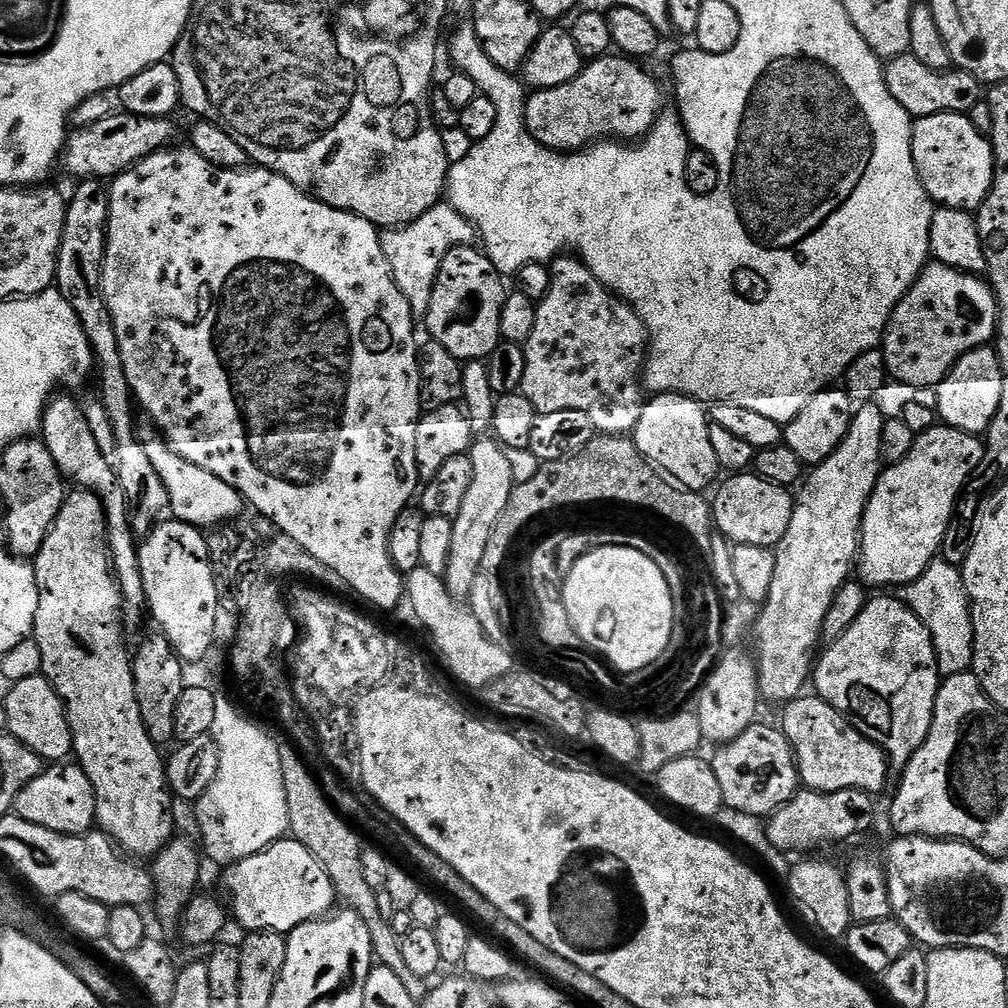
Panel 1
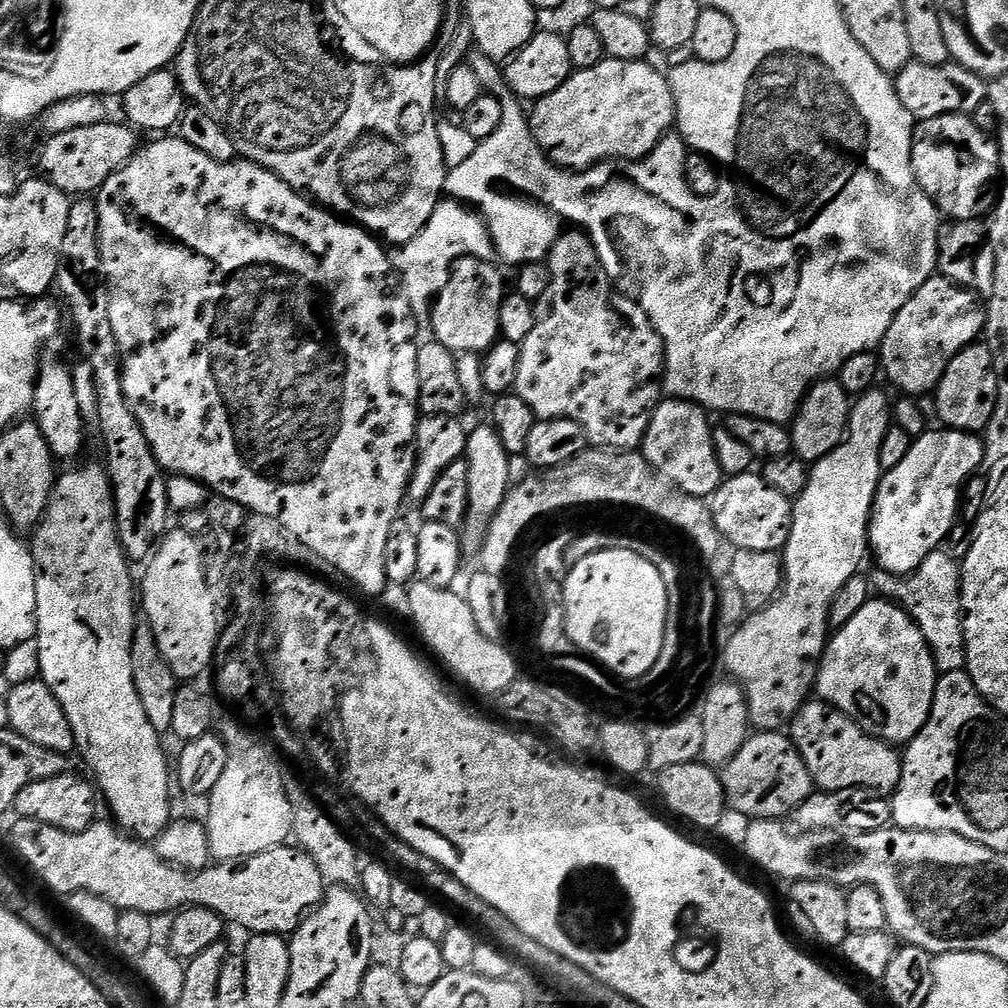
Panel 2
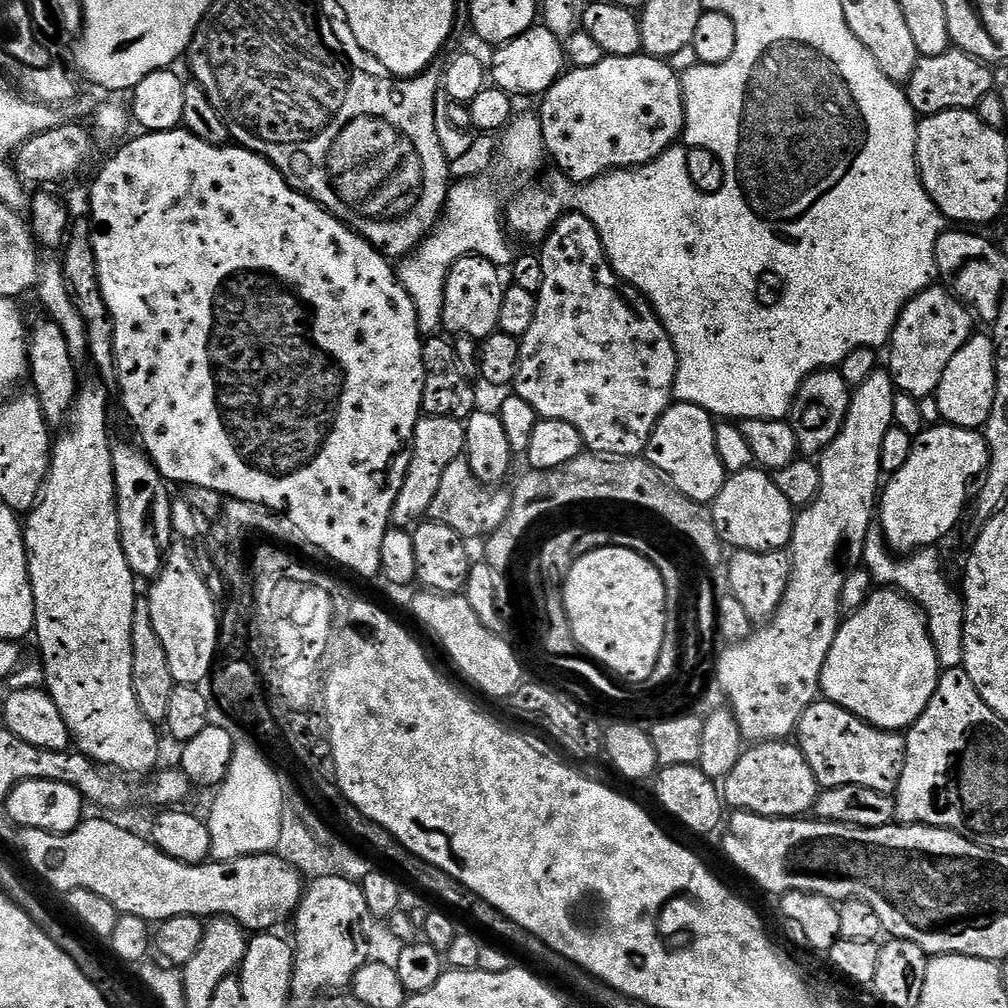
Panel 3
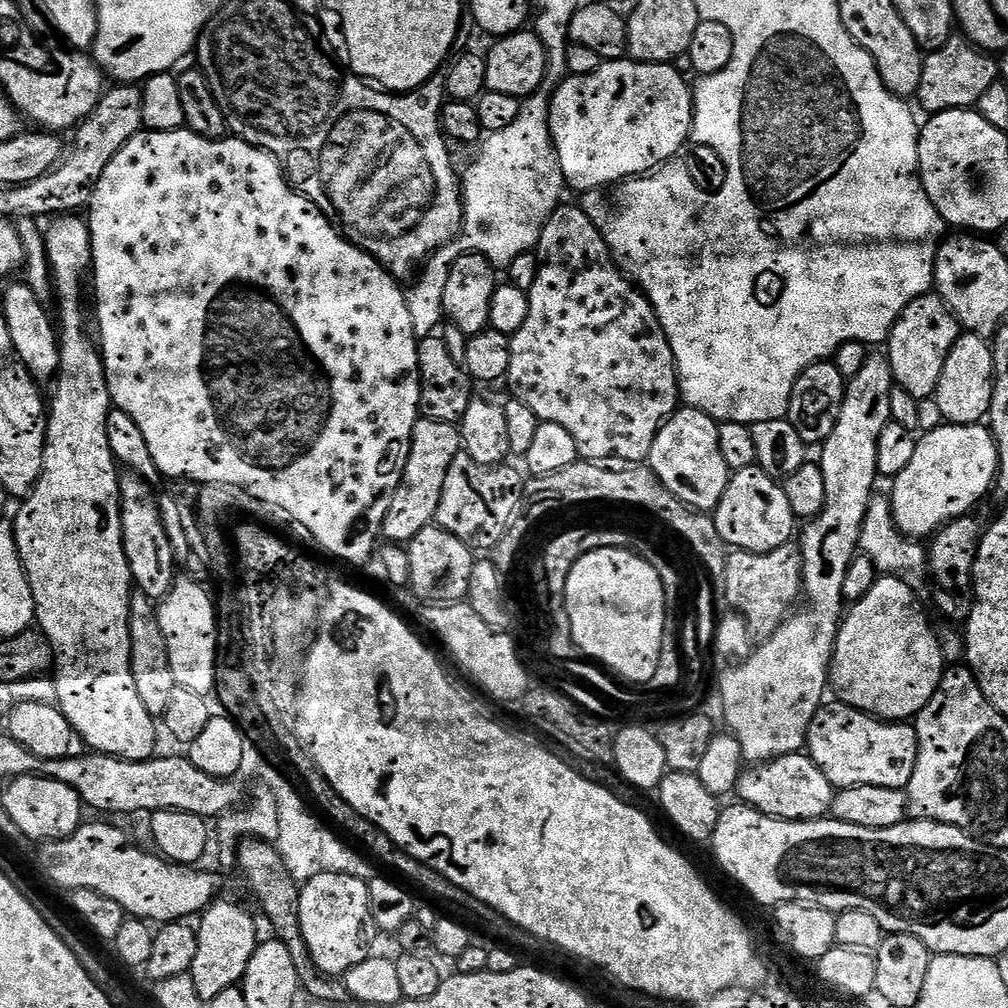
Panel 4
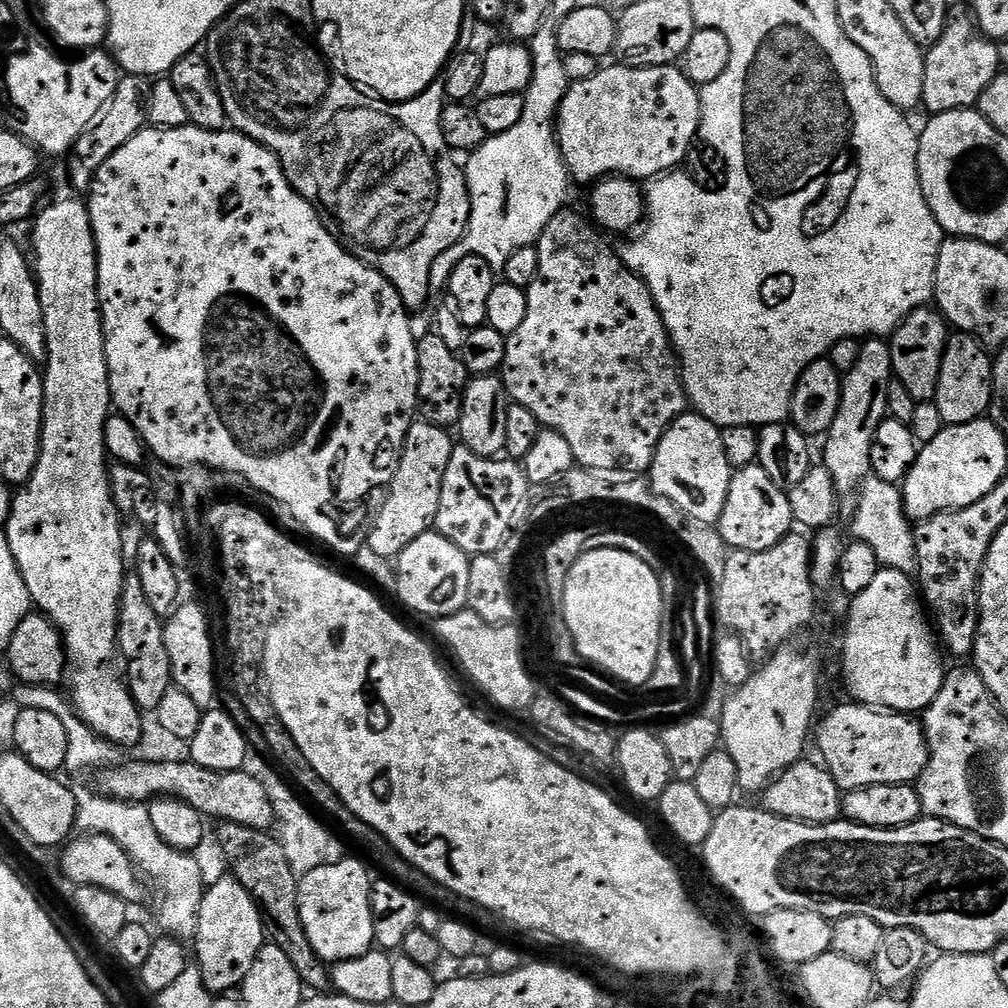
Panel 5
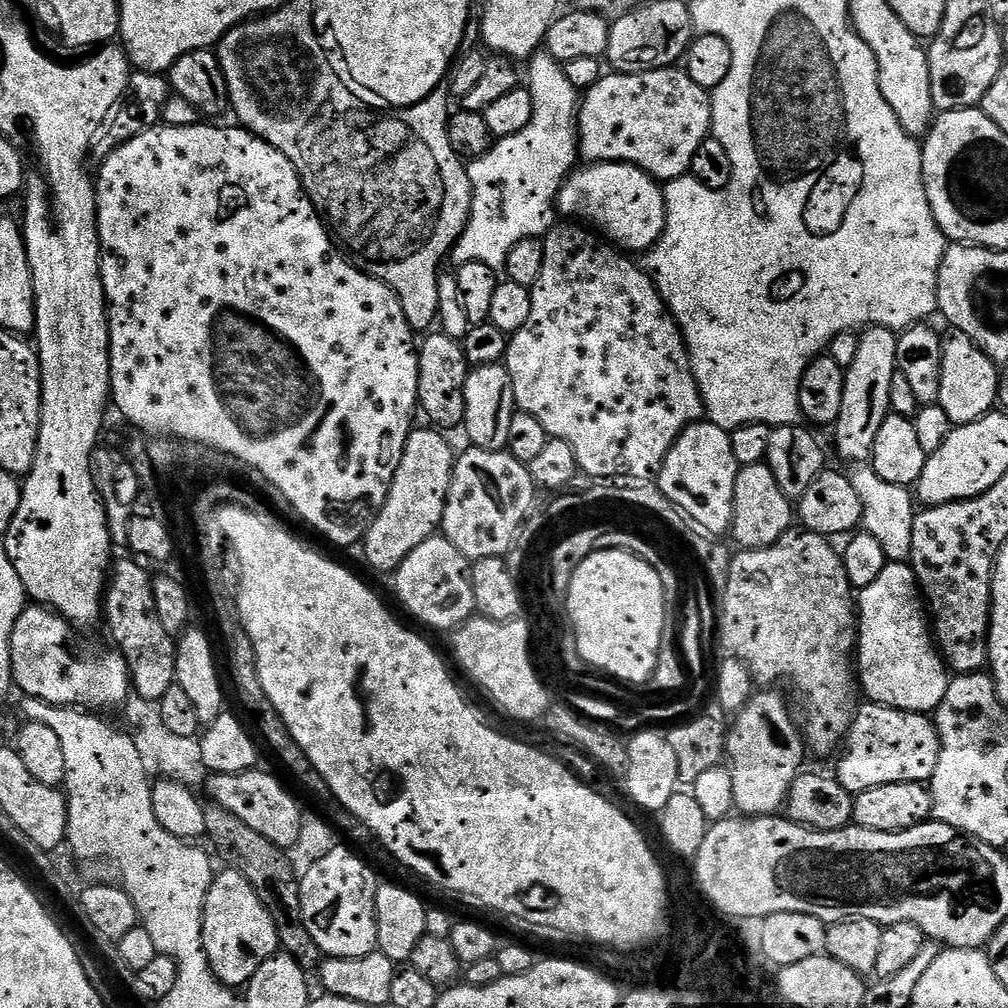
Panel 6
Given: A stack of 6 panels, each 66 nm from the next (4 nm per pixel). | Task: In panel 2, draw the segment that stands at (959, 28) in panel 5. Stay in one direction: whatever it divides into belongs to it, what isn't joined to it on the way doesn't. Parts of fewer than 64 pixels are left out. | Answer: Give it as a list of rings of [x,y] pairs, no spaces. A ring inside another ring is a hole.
[[[912,59],[903,70],[895,73],[894,83],[902,106],[906,106],[916,122],[939,116],[967,116],[976,112],[988,98],[988,81],[955,62],[926,66],[926,62]]]

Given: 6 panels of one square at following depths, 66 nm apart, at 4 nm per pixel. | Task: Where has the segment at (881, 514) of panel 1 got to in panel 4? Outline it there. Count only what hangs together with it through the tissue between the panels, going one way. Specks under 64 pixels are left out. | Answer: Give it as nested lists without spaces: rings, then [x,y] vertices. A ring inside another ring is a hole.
[[[945,422],[923,433],[917,439],[914,459],[891,481],[892,517],[898,530],[903,536],[931,538],[951,520],[969,515],[972,507],[993,491],[999,465],[996,439],[983,423]]]

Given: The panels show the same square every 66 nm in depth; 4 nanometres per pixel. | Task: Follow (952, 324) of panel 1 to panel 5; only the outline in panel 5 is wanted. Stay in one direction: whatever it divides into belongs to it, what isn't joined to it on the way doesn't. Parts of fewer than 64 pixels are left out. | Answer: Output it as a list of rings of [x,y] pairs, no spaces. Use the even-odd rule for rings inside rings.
[[[935,307],[915,308],[900,327],[892,333],[892,374],[895,380],[906,386],[910,398],[918,402],[932,402],[938,390],[938,374],[942,370],[942,358],[948,345],[950,325]]]

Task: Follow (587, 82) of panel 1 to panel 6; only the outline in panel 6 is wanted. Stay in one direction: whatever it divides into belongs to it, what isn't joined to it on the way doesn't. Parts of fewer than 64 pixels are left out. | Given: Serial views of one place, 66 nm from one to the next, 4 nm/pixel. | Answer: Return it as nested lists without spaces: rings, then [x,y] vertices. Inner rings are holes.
[[[676,66],[638,74],[612,72],[583,93],[576,130],[578,152],[585,161],[633,164],[657,182],[677,180],[691,173],[698,146],[709,139],[712,97]]]

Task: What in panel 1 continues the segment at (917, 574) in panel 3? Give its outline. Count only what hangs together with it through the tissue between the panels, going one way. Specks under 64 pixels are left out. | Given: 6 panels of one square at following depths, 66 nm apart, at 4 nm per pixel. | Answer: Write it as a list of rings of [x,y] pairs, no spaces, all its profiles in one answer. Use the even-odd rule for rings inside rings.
[[[937,558],[917,580],[903,585],[898,596],[931,634],[941,677],[969,671],[972,666],[972,605],[968,603],[963,571]]]

